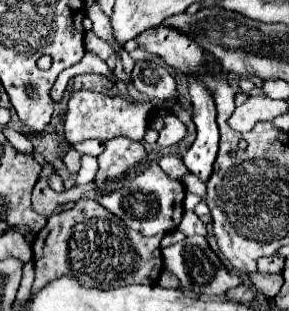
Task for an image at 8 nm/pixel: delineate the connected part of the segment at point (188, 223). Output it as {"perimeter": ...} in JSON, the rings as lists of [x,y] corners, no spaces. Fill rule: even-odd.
{"perimeter":[[[185,212],[185,214],[183,214],[183,220],[179,222],[177,230],[181,230],[185,236],[195,236],[195,234],[205,236],[205,234],[207,234],[205,224],[203,224],[203,222],[199,220],[199,216],[195,216],[193,212]]]}

